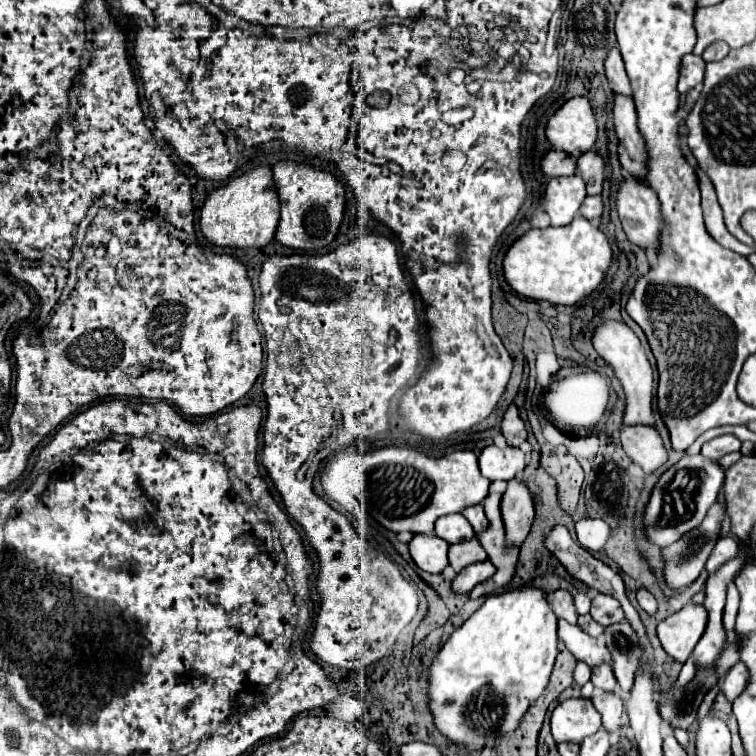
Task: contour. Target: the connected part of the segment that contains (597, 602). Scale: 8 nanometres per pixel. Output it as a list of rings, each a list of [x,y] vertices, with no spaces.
[[[597,593],[593,597],[593,605],[591,605],[589,613],[603,627],[609,627],[609,625],[625,621],[625,613],[623,613],[619,601],[615,597],[603,595],[603,593]]]

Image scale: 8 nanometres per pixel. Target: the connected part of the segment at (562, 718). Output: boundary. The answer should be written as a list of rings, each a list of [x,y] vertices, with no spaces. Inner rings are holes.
[[[567,699],[551,715],[551,733],[557,743],[581,745],[587,735],[601,729],[601,715],[587,699]]]

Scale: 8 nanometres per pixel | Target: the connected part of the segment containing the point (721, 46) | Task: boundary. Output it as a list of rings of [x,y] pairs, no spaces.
[[[717,41],[717,43],[711,43],[711,47],[705,49],[701,57],[705,59],[705,63],[709,63],[709,61],[723,59],[727,53],[729,53],[729,45],[725,45],[725,41]]]

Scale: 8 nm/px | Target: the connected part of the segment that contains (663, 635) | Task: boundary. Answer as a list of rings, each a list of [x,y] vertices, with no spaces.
[[[689,603],[681,611],[669,615],[657,625],[657,635],[663,649],[675,659],[685,663],[707,627],[707,609]]]

